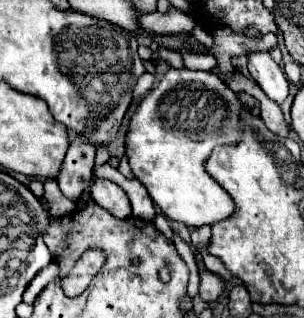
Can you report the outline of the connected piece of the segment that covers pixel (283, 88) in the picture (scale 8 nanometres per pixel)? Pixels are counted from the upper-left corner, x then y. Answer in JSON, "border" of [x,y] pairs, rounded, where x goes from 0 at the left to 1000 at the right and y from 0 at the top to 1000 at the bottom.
{"border":[[[829,164],[816,176],[816,220],[888,314],[908,327],[928,327],[941,314],[947,245],[928,208],[914,208],[882,164]]]}

